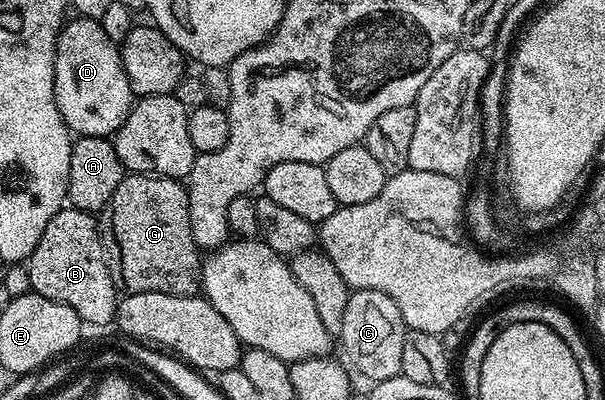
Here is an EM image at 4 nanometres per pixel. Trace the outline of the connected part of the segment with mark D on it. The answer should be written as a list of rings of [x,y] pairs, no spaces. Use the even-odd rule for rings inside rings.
[[[81,16],[73,17],[65,21],[64,25],[60,27],[60,35],[56,41],[56,55],[54,56],[54,100],[58,104],[58,112],[62,116],[62,120],[68,126],[69,131],[73,135],[81,138],[108,138],[115,135],[117,128],[126,120],[126,116],[131,112],[134,105],[134,95],[132,92],[132,85],[126,76],[126,68],[122,64],[122,56],[120,55],[120,47],[114,40],[110,40],[110,36],[106,36],[106,32],[100,26],[99,21],[88,19]]]

